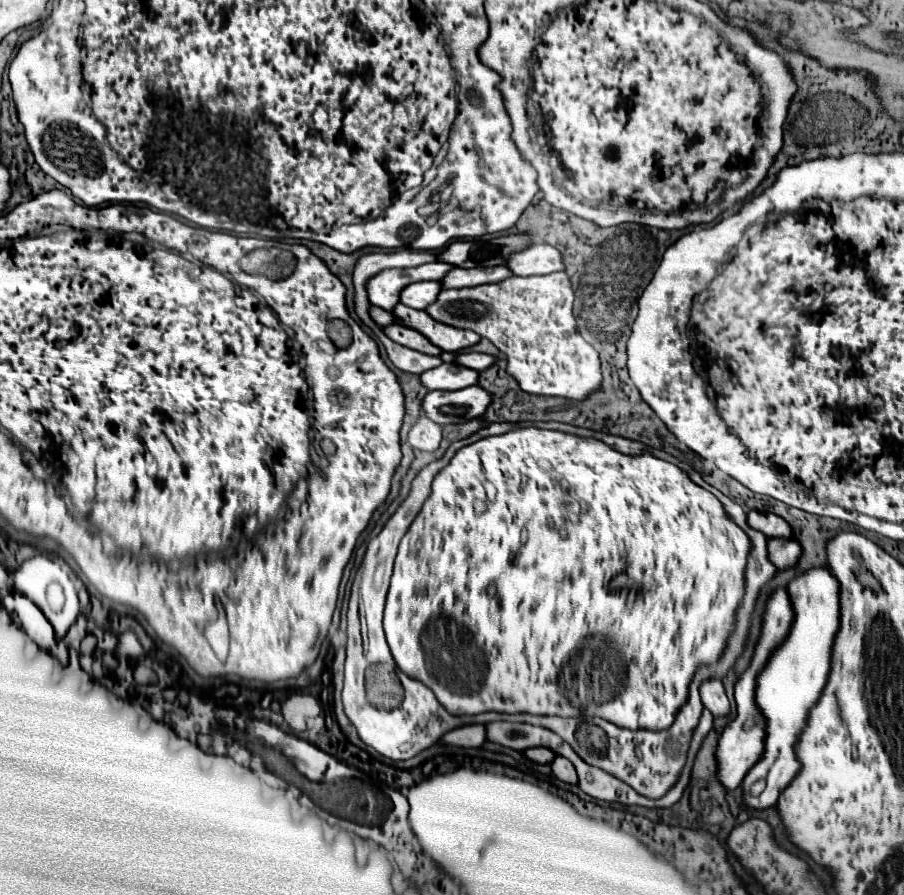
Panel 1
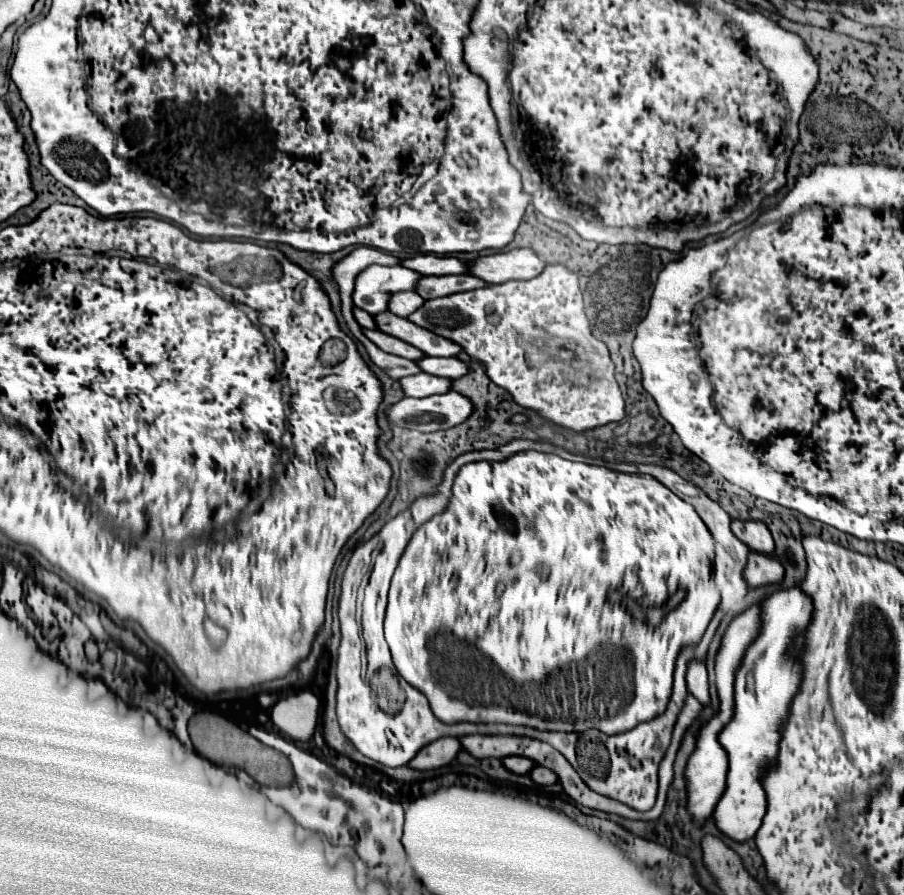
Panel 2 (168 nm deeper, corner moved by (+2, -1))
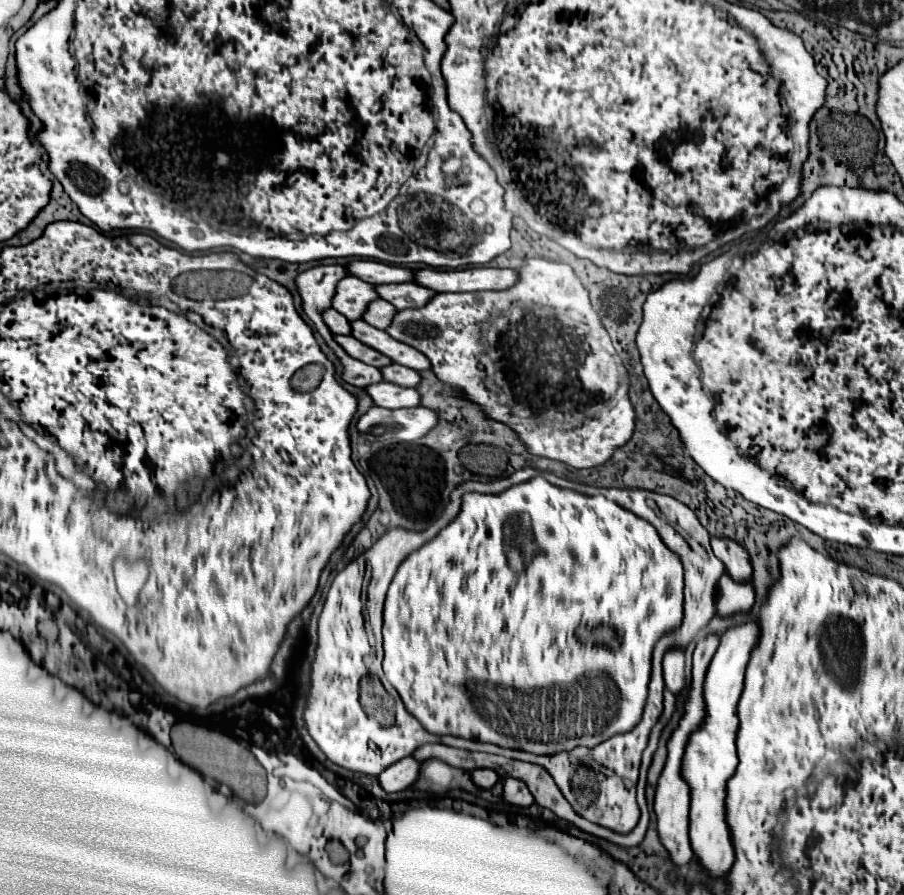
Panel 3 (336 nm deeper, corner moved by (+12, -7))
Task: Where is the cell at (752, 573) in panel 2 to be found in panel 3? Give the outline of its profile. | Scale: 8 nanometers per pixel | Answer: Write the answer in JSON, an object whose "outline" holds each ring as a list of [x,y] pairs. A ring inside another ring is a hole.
{"outline":[[[723,575],[717,585],[717,615],[727,617],[737,611],[749,611],[755,603],[755,589],[751,583],[735,583],[731,575]]]}

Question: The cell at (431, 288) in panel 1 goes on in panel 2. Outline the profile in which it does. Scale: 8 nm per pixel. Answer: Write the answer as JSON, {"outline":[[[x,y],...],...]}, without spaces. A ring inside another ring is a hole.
{"outline":[[[401,291],[401,293],[395,293],[389,303],[387,303],[387,309],[397,315],[397,317],[409,317],[413,311],[417,311],[419,307],[423,305],[423,299],[417,297],[415,291]]]}

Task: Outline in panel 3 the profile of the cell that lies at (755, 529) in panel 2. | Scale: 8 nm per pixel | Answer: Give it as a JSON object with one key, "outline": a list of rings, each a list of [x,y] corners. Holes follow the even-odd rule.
{"outline":[[[713,537],[711,547],[713,547],[713,553],[725,563],[727,573],[735,581],[743,583],[751,579],[751,561],[747,559],[747,551],[743,551],[741,543],[735,543],[735,539]]]}

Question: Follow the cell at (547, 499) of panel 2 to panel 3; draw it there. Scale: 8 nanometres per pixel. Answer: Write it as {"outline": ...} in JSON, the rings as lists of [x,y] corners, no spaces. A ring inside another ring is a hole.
{"outline":[[[537,475],[529,481],[513,485],[513,487],[509,487],[501,493],[477,493],[477,491],[465,493],[459,515],[447,527],[443,527],[437,537],[433,537],[423,547],[419,547],[415,553],[407,555],[403,559],[403,563],[399,565],[399,569],[393,577],[393,583],[389,585],[389,591],[387,591],[387,597],[385,597],[385,607],[383,607],[383,651],[385,651],[383,671],[389,679],[389,683],[401,695],[407,711],[411,715],[415,715],[427,731],[431,731],[435,735],[457,735],[457,737],[465,737],[465,739],[495,743],[495,745],[501,745],[501,747],[513,747],[513,749],[517,747],[517,749],[525,749],[525,751],[539,753],[539,755],[551,755],[551,753],[557,753],[557,751],[569,751],[577,745],[595,747],[595,745],[603,743],[605,739],[609,739],[613,735],[631,731],[631,727],[635,727],[635,723],[639,723],[639,719],[643,715],[645,701],[647,701],[647,683],[651,681],[651,651],[653,651],[655,643],[667,631],[675,631],[675,627],[679,627],[679,623],[683,623],[683,563],[681,563],[679,555],[675,555],[671,549],[665,547],[665,543],[663,543],[663,539],[659,539],[655,527],[651,527],[651,523],[645,523],[645,519],[631,515],[631,511],[619,507],[617,503],[609,501],[605,495],[583,495],[583,493],[573,491],[573,489],[563,489],[563,487],[551,485],[545,477]],[[511,555],[523,557],[525,559],[523,567],[513,567],[511,561],[509,561]],[[541,591],[555,591],[555,593],[541,593]],[[557,595],[565,595],[565,599],[563,597],[557,599]],[[569,595],[573,595],[573,597],[569,597]],[[571,605],[573,605],[573,609],[583,609],[583,615],[577,615],[577,611],[573,611]],[[581,623],[587,623],[589,627],[599,625],[599,623],[611,625],[619,635],[619,649],[611,647],[607,643],[599,643],[599,645],[595,645],[591,641],[581,643],[575,635],[575,631]],[[509,627],[513,627],[513,631],[519,627],[519,659],[523,659],[523,663],[519,667],[511,665],[511,667],[503,669],[505,679],[501,677],[501,683],[505,683],[505,687],[511,687],[511,689],[525,691],[525,705],[539,705],[539,717],[551,719],[551,729],[545,729],[543,733],[529,731],[537,723],[527,723],[525,719],[513,715],[513,713],[519,713],[519,709],[521,709],[521,703],[517,699],[501,699],[501,693],[491,693],[491,689],[493,689],[491,687],[493,635],[495,635],[495,639],[499,639],[497,633],[501,633],[501,629],[507,631]],[[611,655],[615,655],[615,663],[607,667],[607,675],[597,675],[597,679],[601,677],[601,681],[599,681],[601,685],[595,685],[595,687],[591,685],[593,695],[589,695],[589,681],[595,681],[595,679],[589,679],[589,667],[593,667],[593,663],[609,663]],[[397,677],[403,677],[403,685],[397,685]],[[573,695],[575,695],[575,701],[585,699],[585,703],[579,703],[579,707],[583,709],[583,713],[587,711],[585,713],[587,717],[577,717],[577,721],[583,721],[583,727],[573,729],[573,731],[555,731],[557,723],[555,723],[553,711],[557,711],[559,701],[567,701],[567,697],[571,697],[571,701],[573,701]],[[593,707],[597,709],[597,713],[589,713],[589,709],[593,709]]]}

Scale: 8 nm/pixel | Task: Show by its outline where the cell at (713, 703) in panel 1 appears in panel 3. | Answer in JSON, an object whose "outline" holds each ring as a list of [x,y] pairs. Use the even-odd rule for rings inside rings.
{"outline":[[[671,649],[663,657],[663,679],[665,687],[673,693],[679,695],[685,689],[685,657],[683,651]]]}

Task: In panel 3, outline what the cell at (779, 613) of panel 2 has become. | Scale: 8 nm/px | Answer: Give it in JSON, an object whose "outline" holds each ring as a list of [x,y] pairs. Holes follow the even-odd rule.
{"outline":[[[747,621],[729,627],[721,635],[721,645],[709,665],[707,679],[705,679],[705,705],[707,717],[703,725],[689,737],[687,751],[683,757],[683,779],[691,787],[691,825],[689,837],[691,847],[701,861],[701,865],[713,875],[723,877],[731,865],[735,863],[735,849],[731,845],[731,829],[727,827],[727,813],[725,813],[725,799],[727,799],[727,779],[735,773],[739,765],[737,751],[735,751],[735,737],[739,729],[739,719],[735,707],[739,703],[739,695],[743,693],[743,675],[747,669],[747,659],[759,641],[757,633],[759,621]]]}

